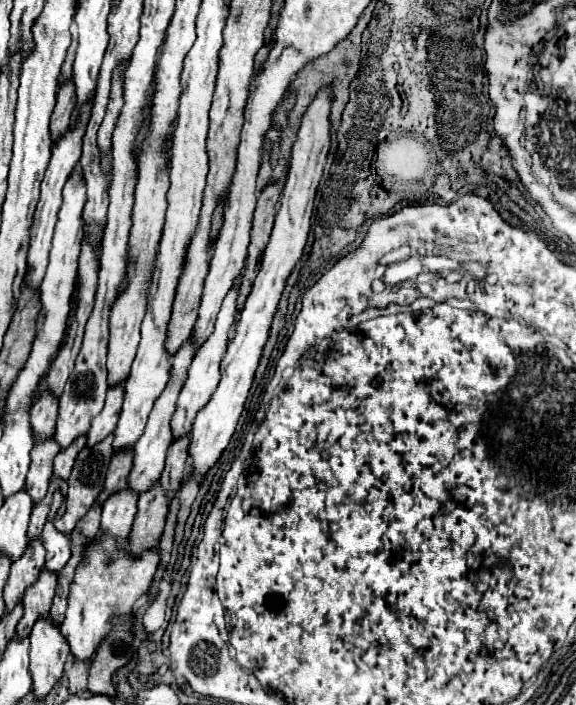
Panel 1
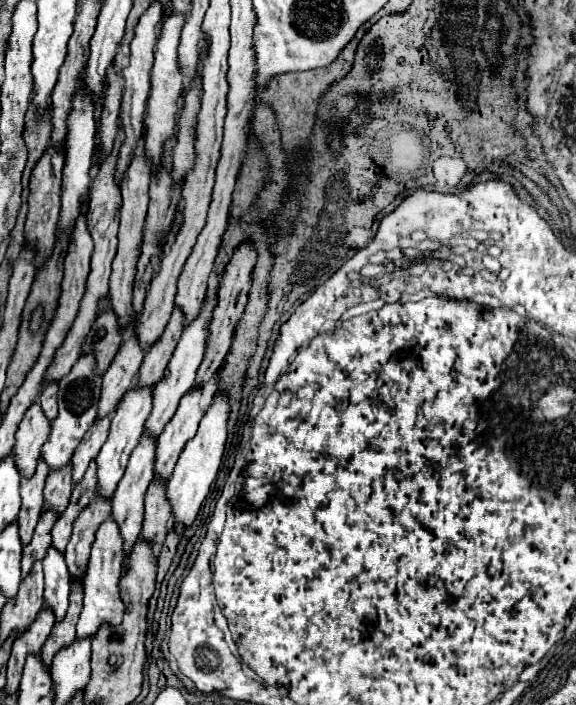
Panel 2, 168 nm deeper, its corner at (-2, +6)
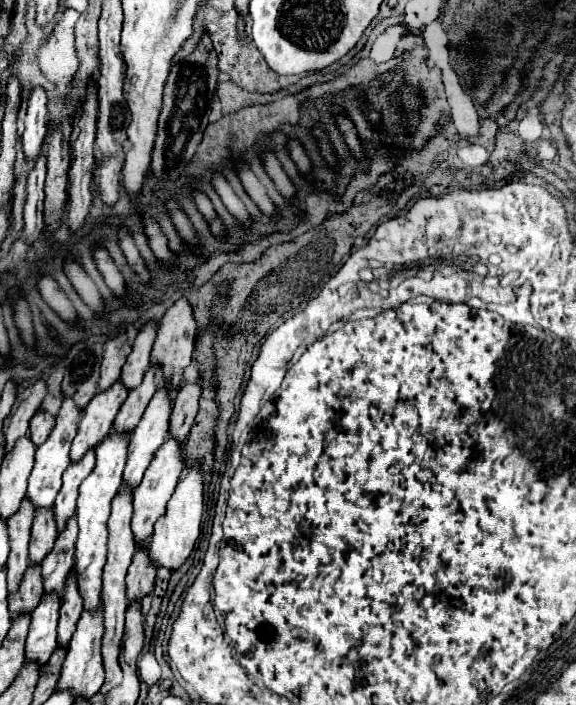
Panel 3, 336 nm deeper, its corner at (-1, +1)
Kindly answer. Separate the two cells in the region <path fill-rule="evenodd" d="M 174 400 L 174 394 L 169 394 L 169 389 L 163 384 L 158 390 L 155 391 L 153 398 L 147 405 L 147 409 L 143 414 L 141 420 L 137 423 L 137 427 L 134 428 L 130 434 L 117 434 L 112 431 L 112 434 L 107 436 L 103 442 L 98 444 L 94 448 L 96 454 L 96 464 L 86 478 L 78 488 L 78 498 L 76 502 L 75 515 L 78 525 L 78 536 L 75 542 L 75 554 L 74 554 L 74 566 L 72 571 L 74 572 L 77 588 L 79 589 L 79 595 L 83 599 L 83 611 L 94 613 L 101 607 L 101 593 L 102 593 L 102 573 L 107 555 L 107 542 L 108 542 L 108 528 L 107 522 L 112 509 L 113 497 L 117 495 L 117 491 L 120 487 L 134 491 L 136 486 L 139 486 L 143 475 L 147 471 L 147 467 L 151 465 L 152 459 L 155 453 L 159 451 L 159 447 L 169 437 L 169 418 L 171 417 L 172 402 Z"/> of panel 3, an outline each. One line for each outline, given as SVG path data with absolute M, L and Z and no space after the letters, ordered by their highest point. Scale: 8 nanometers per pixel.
M164 384L159 387L151 398L149 405L147 405L143 417L137 423L137 427L131 433L129 446L127 447L127 460L122 474L122 487L124 489L134 491L134 488L139 486L147 467L151 465L155 453L159 451L159 447L169 437L169 418L171 417L173 400L174 394L170 395L169 389Z
M112 434L94 448L96 464L78 488L75 515L78 525L78 536L75 542L74 572L79 595L83 599L83 611L94 613L101 607L102 573L107 555L108 528L107 522L112 509L113 497L122 487L122 474L127 460L127 447L130 434Z

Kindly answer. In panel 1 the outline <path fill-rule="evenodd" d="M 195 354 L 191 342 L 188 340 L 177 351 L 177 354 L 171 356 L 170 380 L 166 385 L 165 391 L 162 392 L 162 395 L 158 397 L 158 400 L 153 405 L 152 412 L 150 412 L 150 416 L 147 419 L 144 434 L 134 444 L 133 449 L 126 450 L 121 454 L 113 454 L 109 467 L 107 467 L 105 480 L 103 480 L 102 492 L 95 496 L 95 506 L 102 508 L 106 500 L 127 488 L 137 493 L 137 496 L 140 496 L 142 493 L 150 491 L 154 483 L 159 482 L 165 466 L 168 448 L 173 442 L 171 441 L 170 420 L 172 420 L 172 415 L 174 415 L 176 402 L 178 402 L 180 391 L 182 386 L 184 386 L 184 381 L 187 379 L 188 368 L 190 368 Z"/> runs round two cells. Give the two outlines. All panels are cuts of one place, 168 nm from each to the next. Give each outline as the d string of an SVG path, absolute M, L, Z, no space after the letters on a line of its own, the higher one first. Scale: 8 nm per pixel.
M188 340L182 345L177 354L171 356L171 371L170 380L166 385L165 391L158 397L153 405L152 412L148 416L147 424L145 426L144 434L134 444L133 450L133 465L127 475L127 488L137 493L137 496L150 491L154 483L159 482L160 476L165 466L165 459L168 448L173 441L171 441L170 420L174 415L176 402L184 381L187 379L188 368L190 368L191 361L194 358L195 351L192 349L191 342Z
M126 450L121 454L113 454L105 480L103 480L102 492L95 496L95 506L104 505L104 502L119 491L127 489L127 475L133 465L133 450Z

